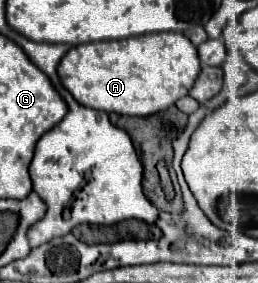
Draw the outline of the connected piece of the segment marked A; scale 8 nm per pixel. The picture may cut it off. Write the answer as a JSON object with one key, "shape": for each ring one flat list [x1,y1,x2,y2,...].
{"shape":[[155,32,125,40,79,44,59,62,63,86,83,106,125,116,151,116,187,96,201,72,197,48,181,32]]}

